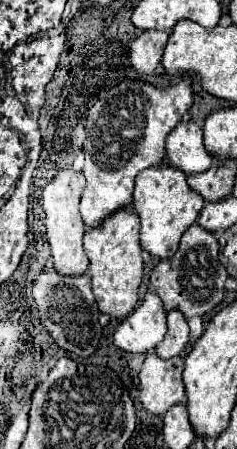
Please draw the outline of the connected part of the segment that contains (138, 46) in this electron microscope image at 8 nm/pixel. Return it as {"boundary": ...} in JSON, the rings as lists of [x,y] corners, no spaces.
{"boundary":[[[141,31],[129,47],[133,69],[139,73],[153,73],[163,57],[167,37],[165,31]]]}

